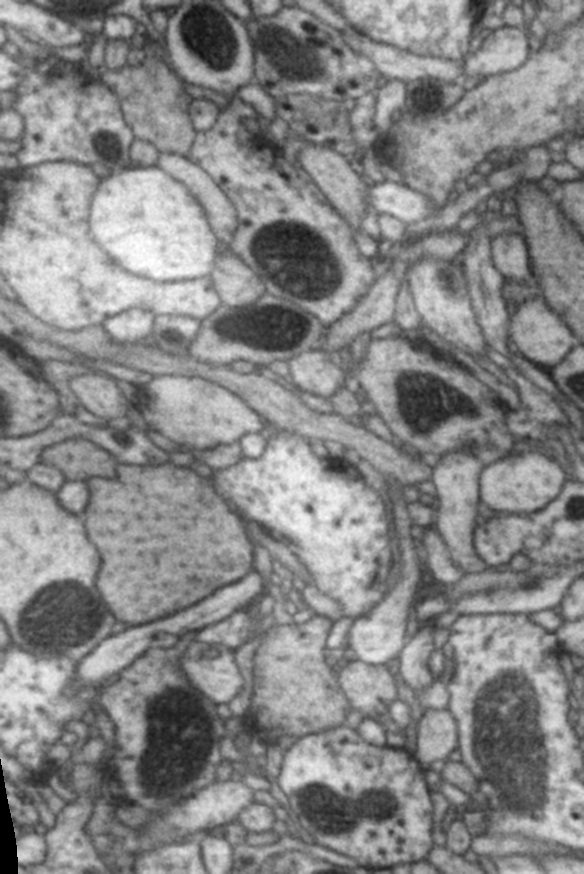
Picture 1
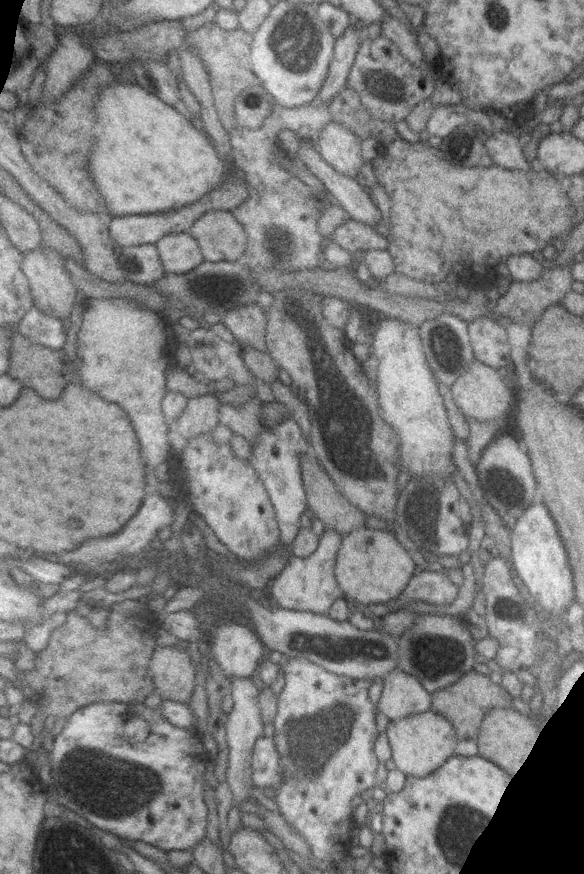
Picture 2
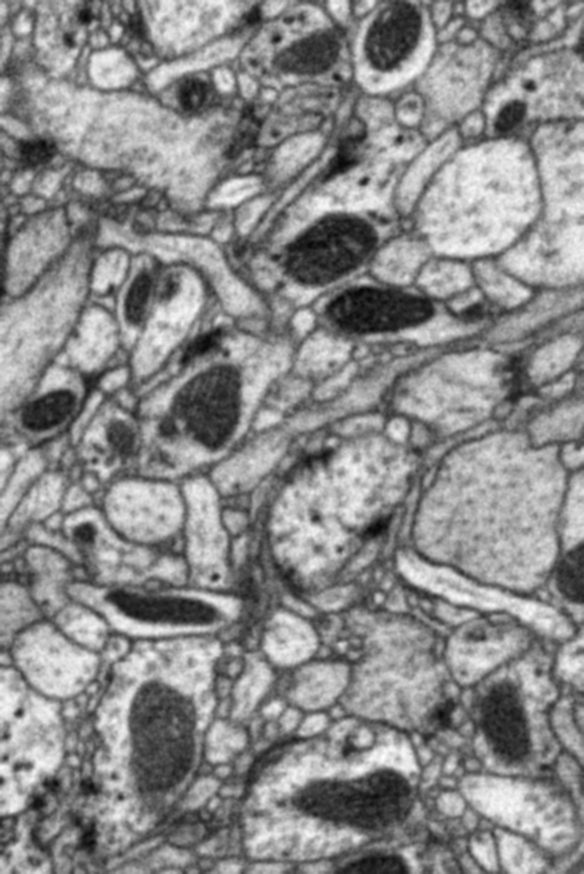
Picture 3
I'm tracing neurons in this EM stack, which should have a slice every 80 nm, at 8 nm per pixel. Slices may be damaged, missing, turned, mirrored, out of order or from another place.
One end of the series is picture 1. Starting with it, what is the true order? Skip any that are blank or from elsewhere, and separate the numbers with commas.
1, 3, 2

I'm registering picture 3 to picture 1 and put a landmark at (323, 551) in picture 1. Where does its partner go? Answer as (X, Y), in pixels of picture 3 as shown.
(340, 543)

